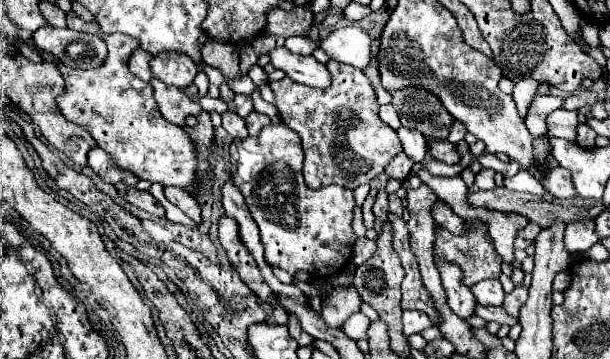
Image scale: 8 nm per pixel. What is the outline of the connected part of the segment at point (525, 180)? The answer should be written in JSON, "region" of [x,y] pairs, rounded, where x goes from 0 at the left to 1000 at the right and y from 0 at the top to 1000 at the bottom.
{"region":[[[851,474],[838,501],[828,496],[828,518],[838,524],[838,529],[848,529],[848,535],[867,535],[867,540],[884,546],[884,552],[893,546],[893,524],[890,524],[887,507],[877,496],[877,485],[861,479],[861,474]]]}

